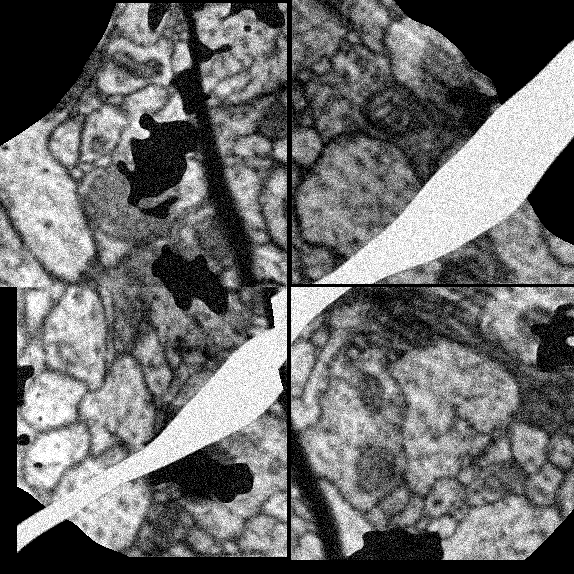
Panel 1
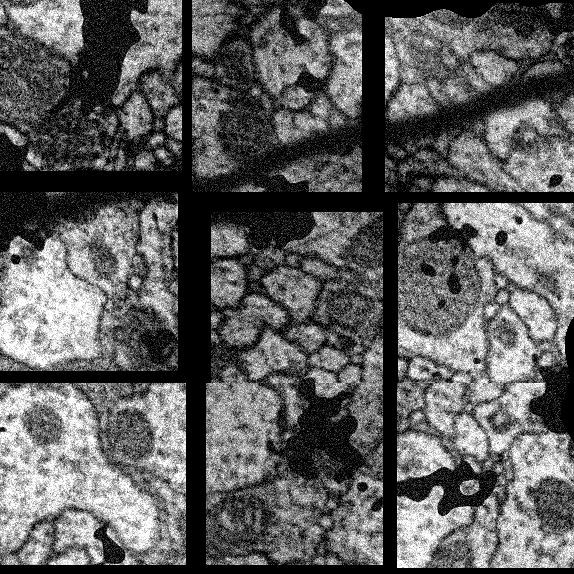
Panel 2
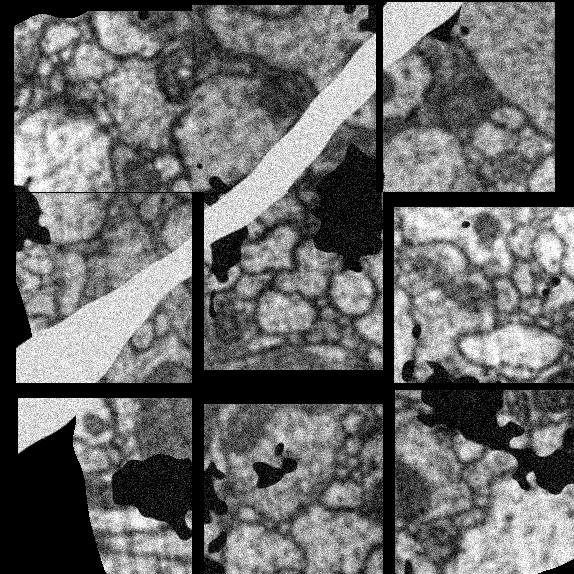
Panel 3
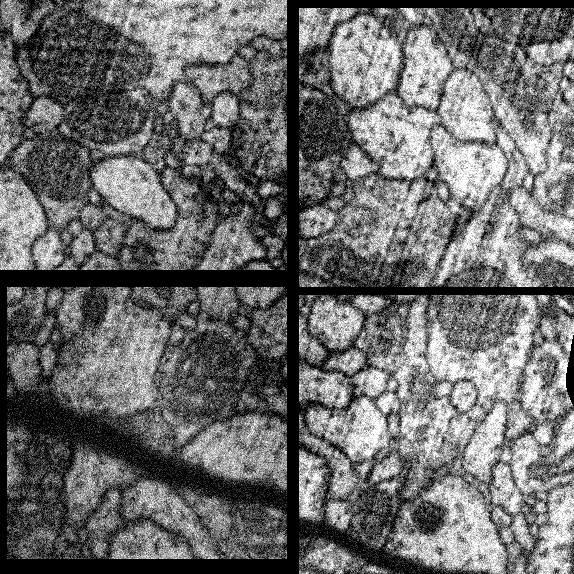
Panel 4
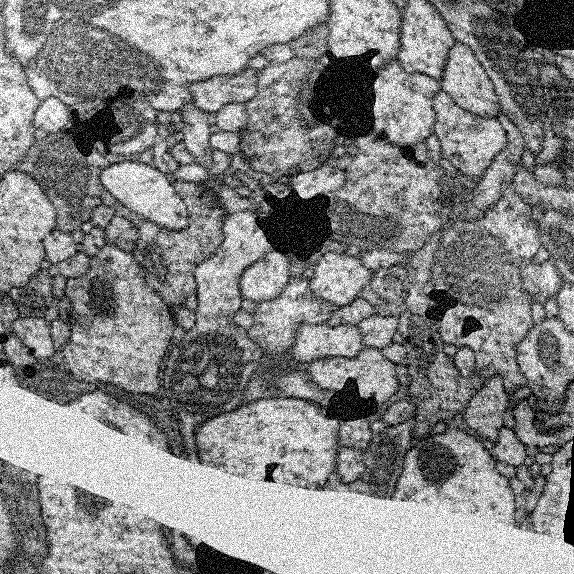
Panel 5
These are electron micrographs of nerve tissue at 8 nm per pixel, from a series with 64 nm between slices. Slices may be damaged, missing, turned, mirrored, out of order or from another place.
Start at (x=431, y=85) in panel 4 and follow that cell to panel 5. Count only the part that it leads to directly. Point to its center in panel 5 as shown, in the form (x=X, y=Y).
(x=426, y=37)

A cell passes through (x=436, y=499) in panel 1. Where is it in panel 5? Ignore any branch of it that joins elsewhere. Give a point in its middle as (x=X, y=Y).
(x=72, y=269)

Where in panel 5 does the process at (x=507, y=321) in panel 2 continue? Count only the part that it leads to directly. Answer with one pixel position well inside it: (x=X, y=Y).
(x=550, y=358)

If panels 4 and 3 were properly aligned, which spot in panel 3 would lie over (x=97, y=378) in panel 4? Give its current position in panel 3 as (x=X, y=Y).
(x=415, y=158)

